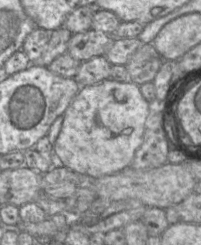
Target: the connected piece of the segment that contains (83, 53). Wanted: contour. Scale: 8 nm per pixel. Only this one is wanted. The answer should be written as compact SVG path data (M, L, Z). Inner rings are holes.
M92 29L75 33L68 41L67 53L80 62L88 61L104 56L114 39L111 35Z

